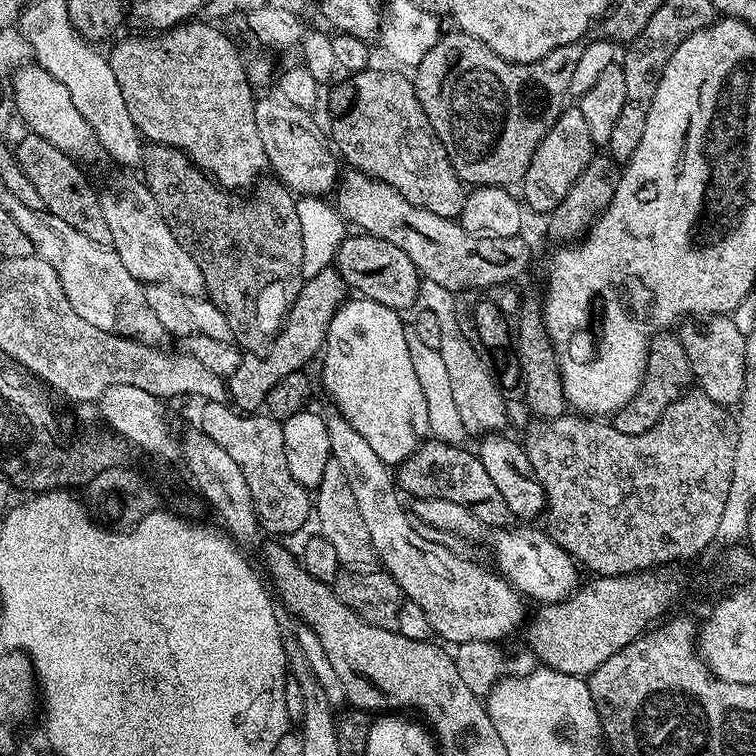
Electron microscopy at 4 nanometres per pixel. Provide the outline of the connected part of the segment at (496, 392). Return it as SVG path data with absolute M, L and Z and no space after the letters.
M421 279L418 304L426 310L434 310L434 315L438 318L438 326L442 326L442 342L439 346L441 359L449 376L450 391L453 393L464 431L468 434L472 432L496 434L503 429L500 427L508 420L508 408L504 405L505 393L493 380L486 366L482 366L482 358L478 358L466 334L462 334L456 321L456 302L457 297L450 290L446 290L446 286L438 286L438 282Z

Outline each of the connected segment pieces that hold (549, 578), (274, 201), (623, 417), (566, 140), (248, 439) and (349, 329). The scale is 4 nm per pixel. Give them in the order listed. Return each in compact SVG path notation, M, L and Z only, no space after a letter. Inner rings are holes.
M516 526L520 528L500 528L495 531L495 538L492 542L494 550L494 558L496 560L495 567L497 571L504 577L520 594L525 597L529 596L536 600L537 603L552 603L560 601L567 597L569 593L575 591L578 584L576 580L576 572L578 566L568 552L562 550L549 536L547 531L536 529L536 526Z
M167 146L153 147L147 153L143 168L144 184L152 195L151 203L160 213L170 234L188 251L190 258L194 258L198 270L202 270L207 299L218 310L222 310L222 314L226 314L232 340L244 350L263 349L279 331L290 303L288 255L297 251L299 228L293 193L285 190L279 183L272 182L264 196L256 196L253 200L235 200L231 191L221 188L215 180L201 172L184 152Z
M668 334L657 335L648 345L648 361L644 367L644 380L634 396L617 412L612 413L610 417L612 428L619 432L644 434L660 420L666 406L670 406L679 396L684 395L692 379L692 367L679 339L672 337L671 340Z
M578 106L565 107L549 124L547 134L541 138L540 145L530 158L530 166L526 166L526 174L522 181L523 203L536 212L551 214L558 202L562 202L568 196L570 186L574 186L578 174L582 174L593 155L592 135L586 127L586 118L582 118L582 110Z
M189 396L184 416L197 433L208 435L237 463L242 479L250 488L253 510L263 531L296 532L310 520L310 492L294 480L283 456L281 421L267 414L241 414L235 407L201 396Z
M345 299L334 314L328 333L324 336L324 365L320 368L324 388L336 403L335 411L348 420L350 426L370 444L370 448L387 466L399 466L403 463L420 444L420 432L428 432L426 400L422 398L422 386L418 386L414 366L410 363L405 340L406 328L405 325L404 328L400 325L400 316L397 309L387 308L373 300Z

